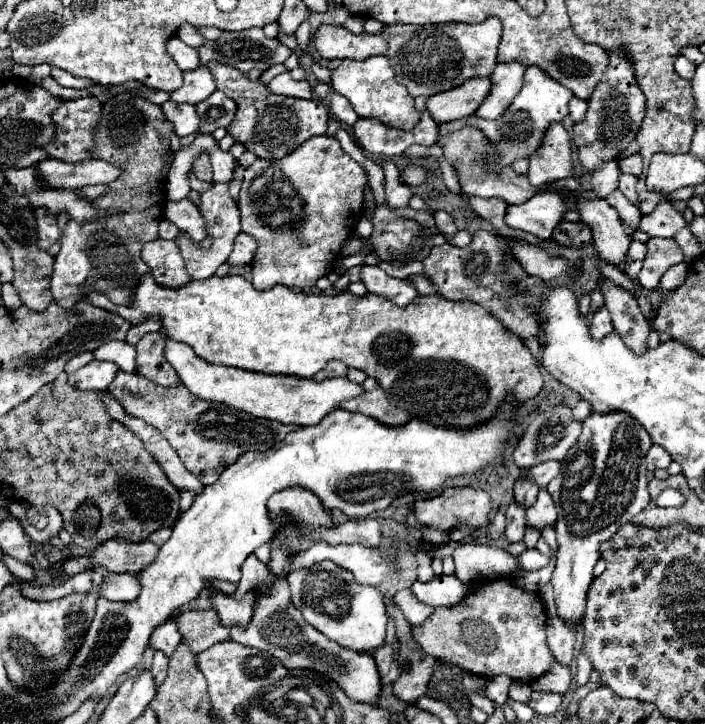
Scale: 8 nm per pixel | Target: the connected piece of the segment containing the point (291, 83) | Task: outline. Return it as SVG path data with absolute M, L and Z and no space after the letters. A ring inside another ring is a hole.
M288 71L276 75L276 77L268 83L268 89L270 89L272 93L288 95L288 97L300 97L300 99L310 99L310 97L312 97L312 87L310 87L310 83L308 83L308 81L294 81Z

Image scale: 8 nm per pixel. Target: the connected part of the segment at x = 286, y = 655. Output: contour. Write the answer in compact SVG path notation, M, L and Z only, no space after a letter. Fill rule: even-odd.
M248 555L248 559L244 561L242 577L238 589L232 593L232 599L244 599L244 595L248 595L252 587L260 587L260 583L268 583L272 587L272 595L260 595L260 599L256 599L256 611L252 613L252 623L248 623L248 627L230 627L232 639L248 647L260 647L262 651L268 651L288 669L312 669L322 675L326 673L352 701L378 705L382 679L374 657L340 647L336 641L324 637L310 623L306 623L300 611L296 611L290 601L286 579L272 579L272 575L268 575L268 567L258 561L256 555Z

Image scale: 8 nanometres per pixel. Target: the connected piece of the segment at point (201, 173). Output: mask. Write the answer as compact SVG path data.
M202 153L194 159L194 175L200 181L212 181L212 167L210 167L210 157L208 153Z

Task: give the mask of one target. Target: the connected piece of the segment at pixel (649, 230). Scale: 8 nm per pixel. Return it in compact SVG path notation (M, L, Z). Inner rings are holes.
M668 201L658 203L658 207L650 215L644 215L638 225L648 237L674 237L682 227L686 227L682 213L678 213Z

